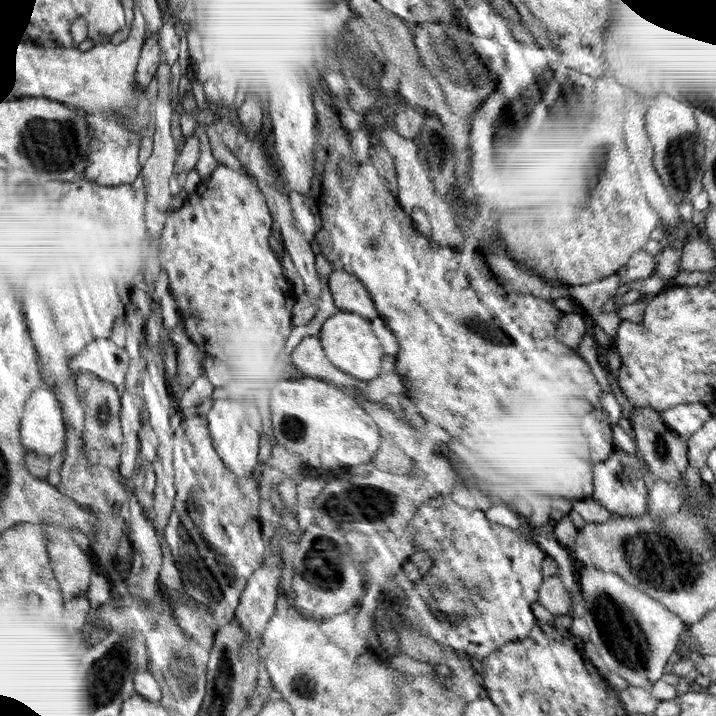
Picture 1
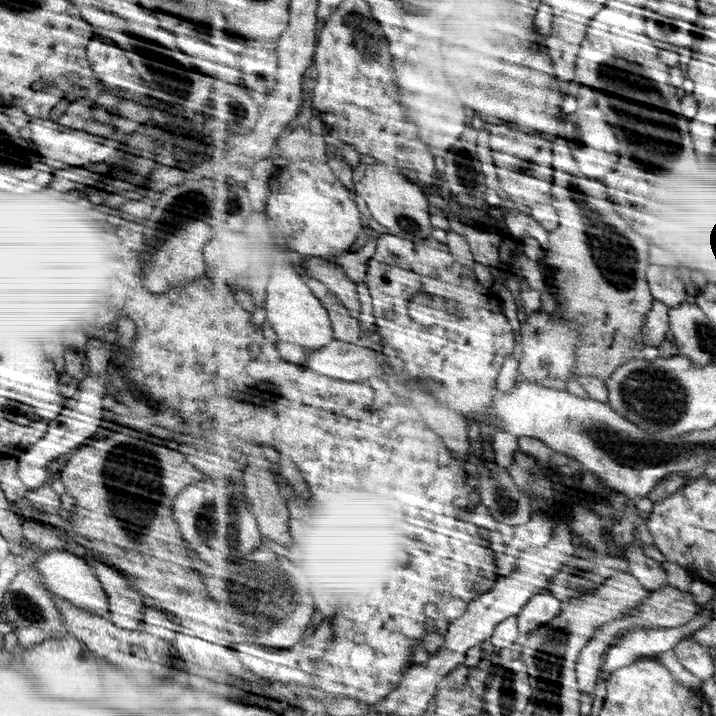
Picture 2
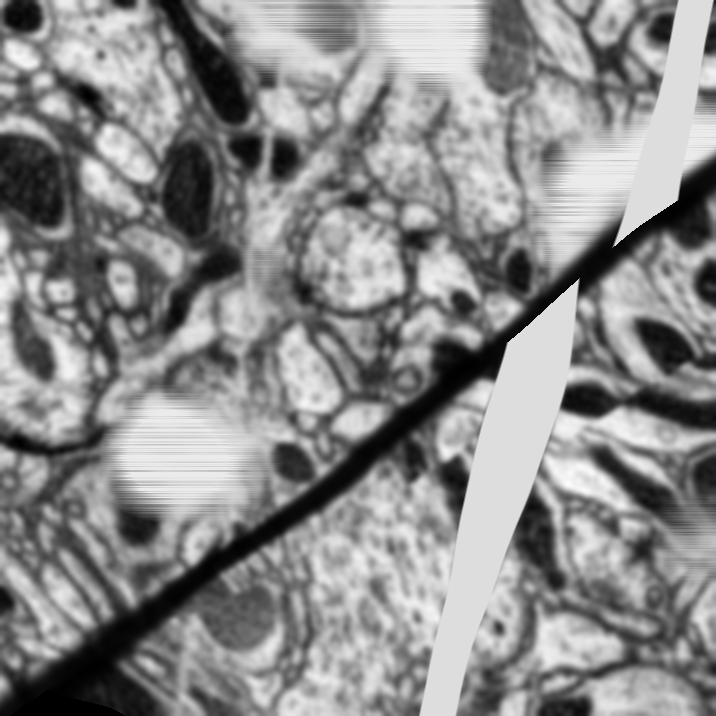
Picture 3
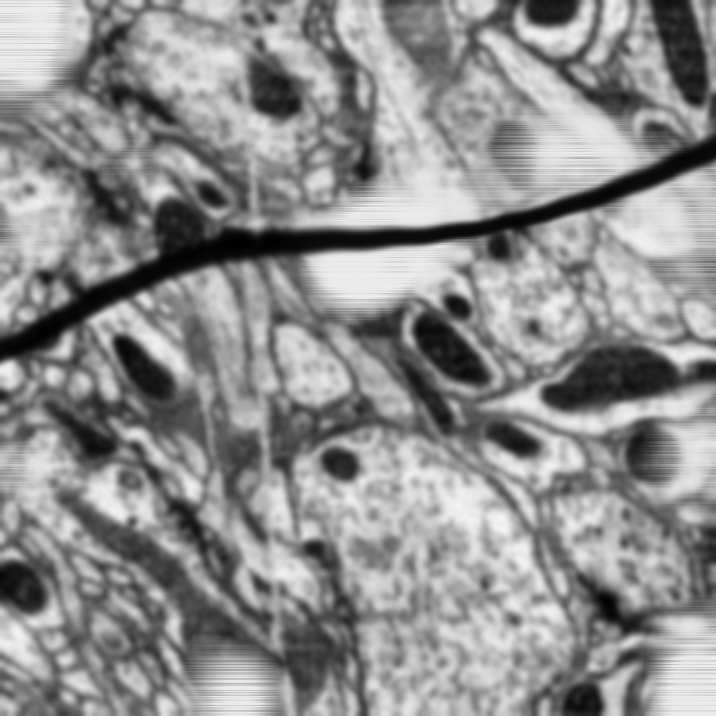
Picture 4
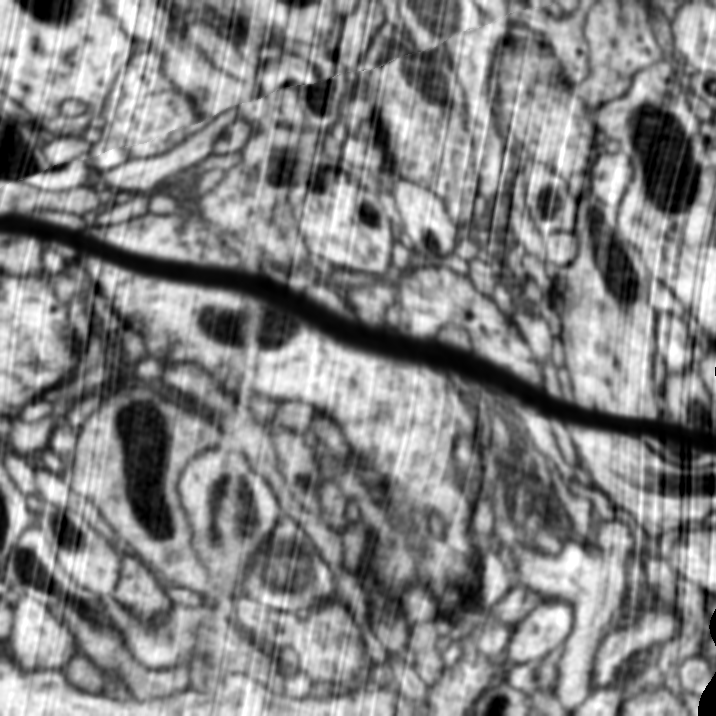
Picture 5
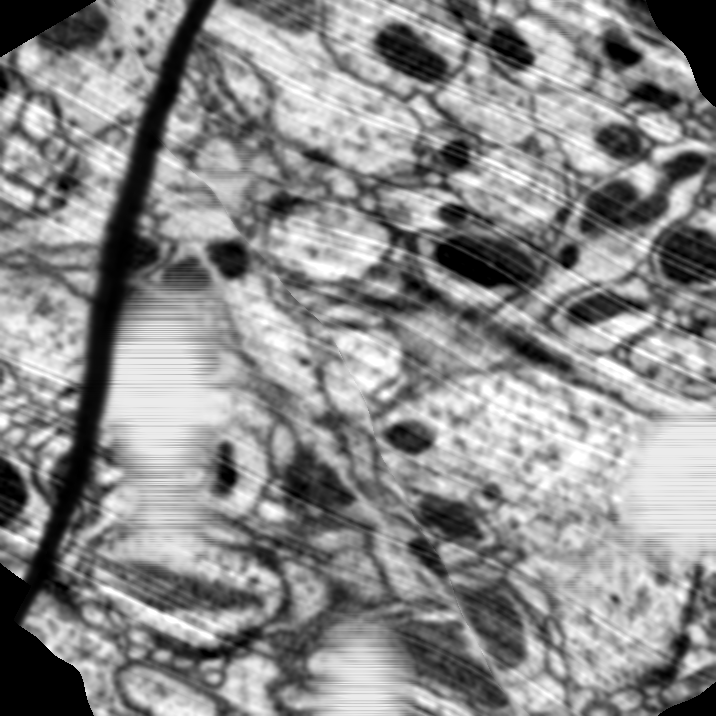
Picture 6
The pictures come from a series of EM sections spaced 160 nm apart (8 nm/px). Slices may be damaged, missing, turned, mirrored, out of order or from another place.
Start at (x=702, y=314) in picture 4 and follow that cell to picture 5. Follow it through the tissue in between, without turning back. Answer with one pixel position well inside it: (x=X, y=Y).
(x=677, y=347)

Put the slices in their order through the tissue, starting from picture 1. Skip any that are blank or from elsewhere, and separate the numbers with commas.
1, 5, 2, 3, 6, 4

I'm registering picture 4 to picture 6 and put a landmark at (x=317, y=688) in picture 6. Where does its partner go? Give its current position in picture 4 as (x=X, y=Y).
(x=139, y=654)

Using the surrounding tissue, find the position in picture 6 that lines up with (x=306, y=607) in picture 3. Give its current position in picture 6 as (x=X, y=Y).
(x=538, y=578)

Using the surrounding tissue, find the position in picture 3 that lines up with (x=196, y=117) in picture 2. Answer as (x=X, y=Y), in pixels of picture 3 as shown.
(x=245, y=156)

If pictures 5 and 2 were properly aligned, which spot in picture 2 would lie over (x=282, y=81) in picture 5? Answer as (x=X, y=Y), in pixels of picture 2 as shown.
(x=253, y=68)

